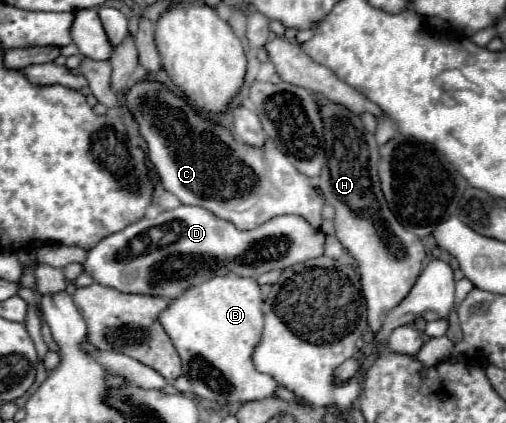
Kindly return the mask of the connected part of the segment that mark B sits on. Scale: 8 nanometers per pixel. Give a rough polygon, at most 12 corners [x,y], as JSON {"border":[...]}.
{"border":[[211,278],[159,314],[197,398],[277,396],[253,366],[253,278]]}

